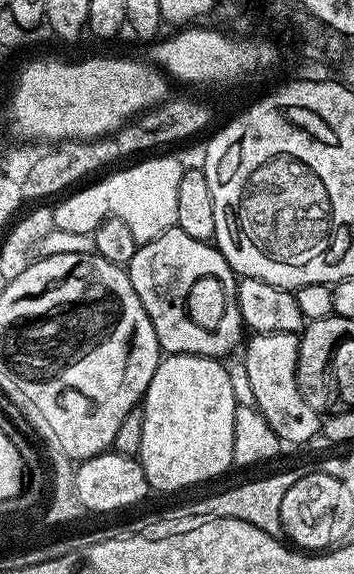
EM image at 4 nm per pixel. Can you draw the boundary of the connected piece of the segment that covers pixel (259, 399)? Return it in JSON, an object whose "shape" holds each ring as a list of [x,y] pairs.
{"shape":[[[255,332],[244,344],[249,399],[258,412],[264,414],[268,426],[276,430],[279,440],[286,446],[306,444],[320,432],[319,412],[304,402],[304,396],[296,386],[298,337],[299,333],[296,332]]]}

